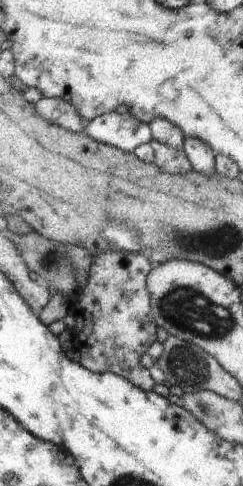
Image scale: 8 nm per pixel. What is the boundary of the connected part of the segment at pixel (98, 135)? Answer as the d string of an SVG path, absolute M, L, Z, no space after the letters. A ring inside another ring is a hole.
M116 111L86 122L83 134L126 153L133 153L138 146L153 140L148 125L136 121L129 113L120 115Z

